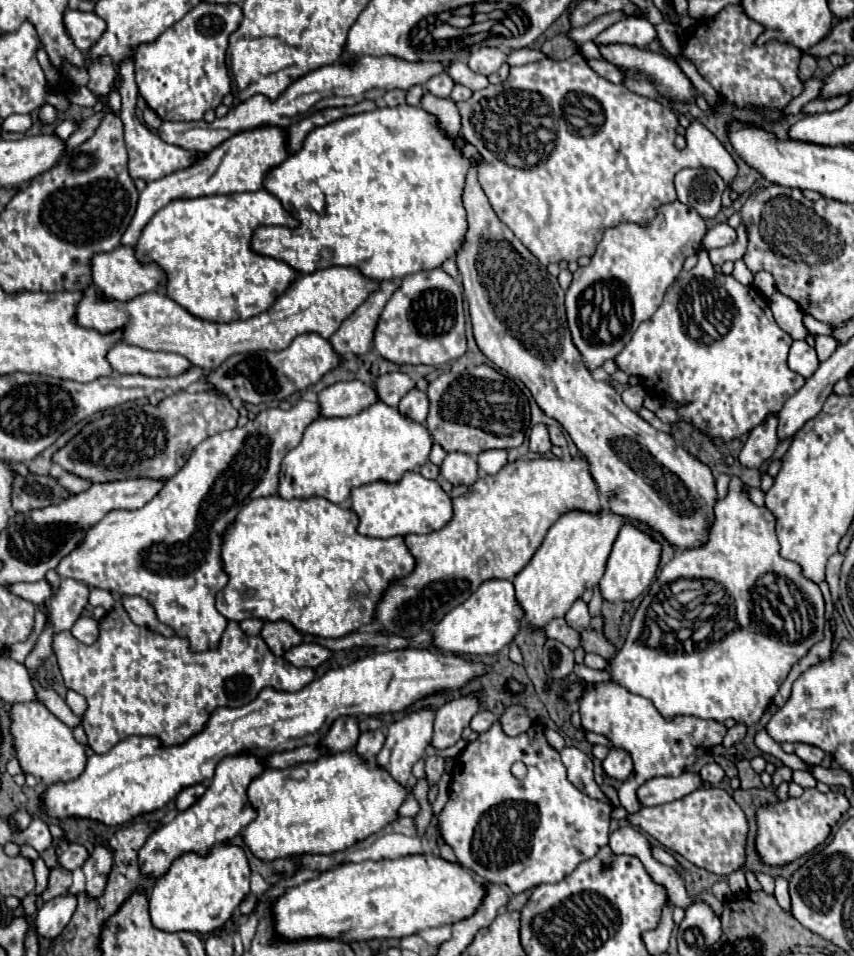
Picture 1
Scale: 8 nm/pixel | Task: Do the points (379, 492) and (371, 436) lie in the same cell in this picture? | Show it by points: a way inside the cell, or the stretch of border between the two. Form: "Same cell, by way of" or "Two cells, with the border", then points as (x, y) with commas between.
Two cells, with the border (348, 503), (351, 490), (356, 487), (380, 481), (397, 483), (407, 472), (419, 471)

